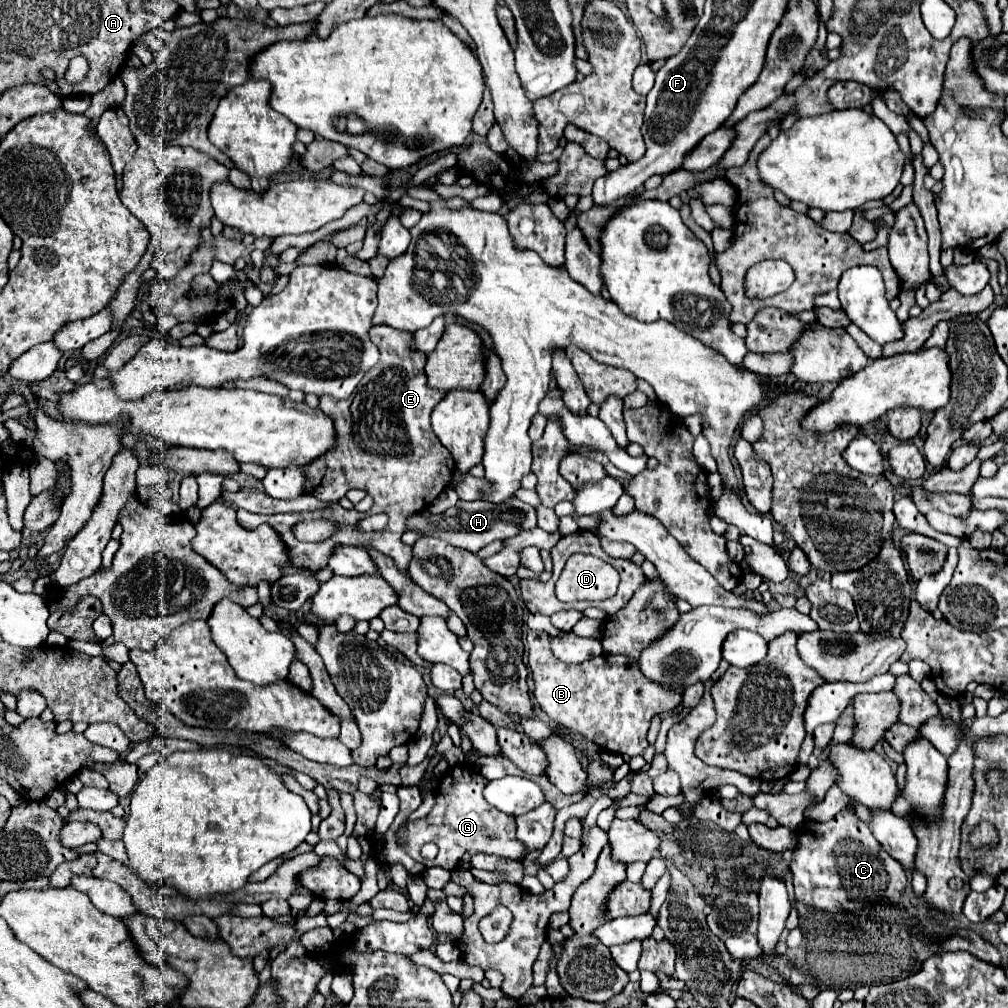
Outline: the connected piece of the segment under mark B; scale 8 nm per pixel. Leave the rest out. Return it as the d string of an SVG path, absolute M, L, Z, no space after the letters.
M528 630L528 665L534 679L534 699L540 709L564 729L584 735L602 751L618 755L642 755L648 747L646 731L656 713L670 711L680 705L682 697L670 693L656 683L650 683L634 665L622 655L604 653L586 663L570 665L552 653L552 637L544 631Z

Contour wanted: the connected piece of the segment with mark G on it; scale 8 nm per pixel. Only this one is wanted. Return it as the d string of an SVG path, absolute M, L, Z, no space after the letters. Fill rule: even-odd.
M456 765L450 767L446 777L440 781L436 791L436 803L428 817L420 821L408 821L398 829L396 837L404 837L404 849L414 859L424 863L426 867L438 865L444 869L454 869L464 851L470 853L490 853L510 859L522 859L522 843L514 839L514 817L490 807L482 797L482 789L486 787L486 779L476 773L474 767ZM424 843L436 843L438 855L436 859L424 859L420 849Z

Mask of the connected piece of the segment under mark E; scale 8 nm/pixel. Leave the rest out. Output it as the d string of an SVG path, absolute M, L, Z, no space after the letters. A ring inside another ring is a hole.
M374 325L370 339L380 349L380 361L366 373L354 395L346 401L320 397L320 409L334 419L336 447L308 467L306 493L320 501L338 501L348 489L362 489L374 497L374 507L368 513L386 513L390 523L384 531L374 533L374 549L390 557L398 571L408 573L412 545L402 543L406 521L414 513L428 508L444 491L454 473L452 453L438 441L430 427L432 409L446 393L434 391L426 383L426 355L412 347L414 333L400 331L388 325ZM384 449L408 449L400 455L388 455Z

